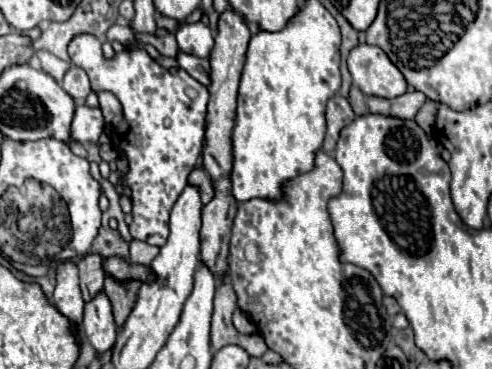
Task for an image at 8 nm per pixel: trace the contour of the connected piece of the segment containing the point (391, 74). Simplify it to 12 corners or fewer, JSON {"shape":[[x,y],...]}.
{"shape":[[359,44],[347,64],[365,96],[397,98],[403,74],[381,48]]}

